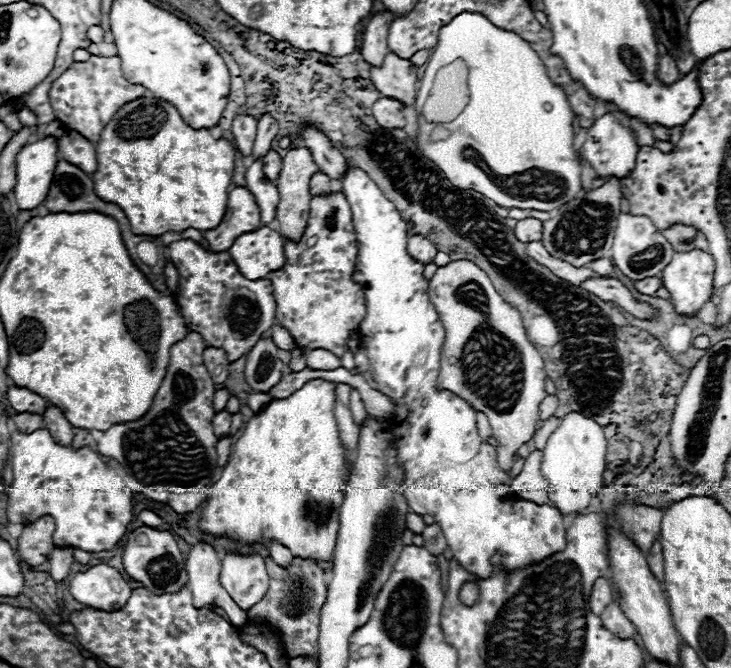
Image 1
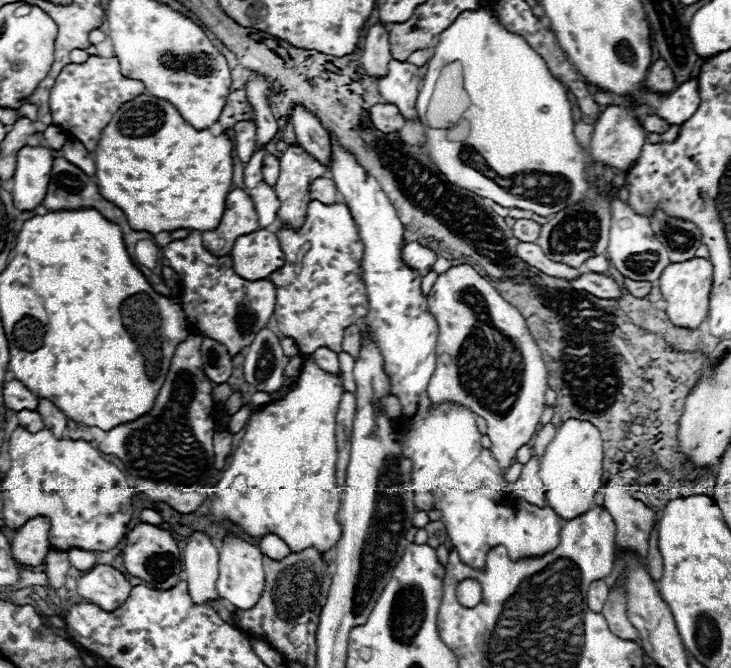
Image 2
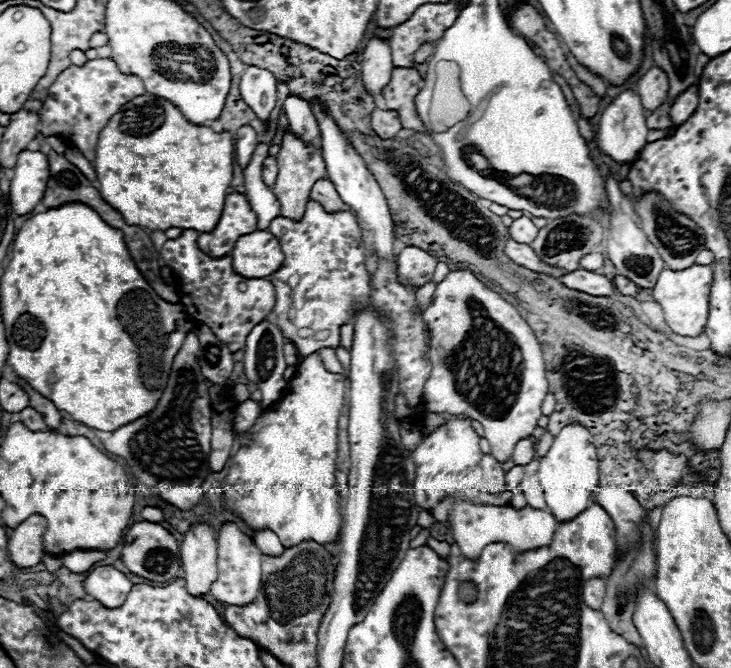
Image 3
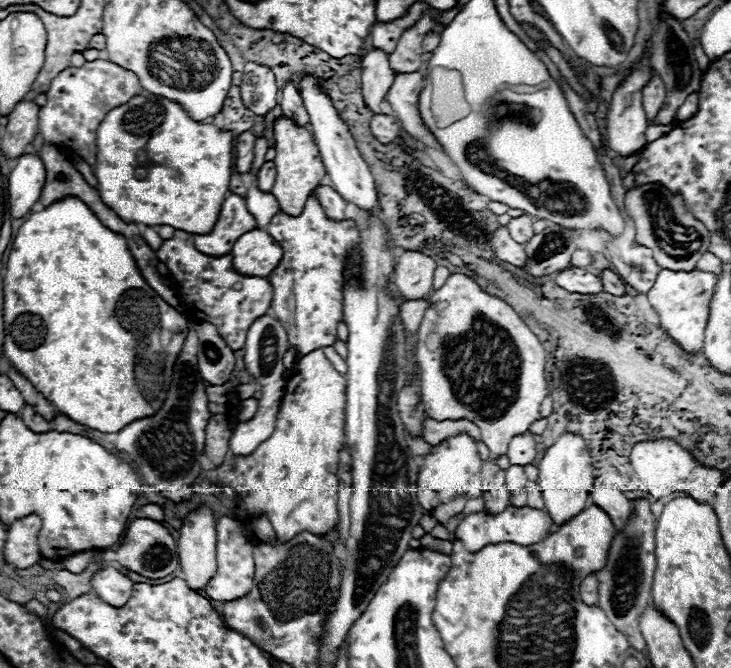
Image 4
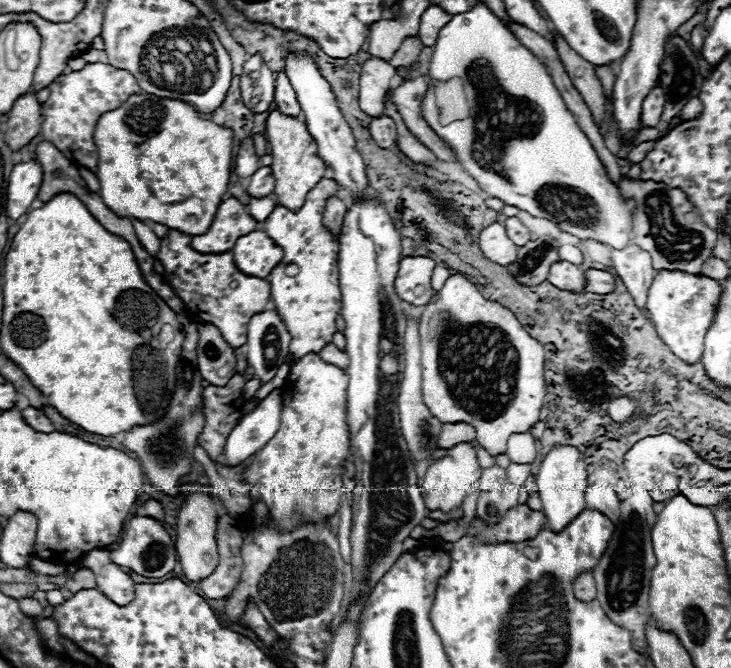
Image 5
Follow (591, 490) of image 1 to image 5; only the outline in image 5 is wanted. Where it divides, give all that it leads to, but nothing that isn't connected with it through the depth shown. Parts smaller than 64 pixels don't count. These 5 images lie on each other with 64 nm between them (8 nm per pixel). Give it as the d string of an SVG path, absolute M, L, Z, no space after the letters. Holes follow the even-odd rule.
M560 444L554 446L542 460L540 472L536 476L536 488L542 500L542 512L548 518L548 528L552 532L560 532L576 514L580 514L586 508L584 494L588 490L588 472L586 472L586 462L584 454L570 444Z

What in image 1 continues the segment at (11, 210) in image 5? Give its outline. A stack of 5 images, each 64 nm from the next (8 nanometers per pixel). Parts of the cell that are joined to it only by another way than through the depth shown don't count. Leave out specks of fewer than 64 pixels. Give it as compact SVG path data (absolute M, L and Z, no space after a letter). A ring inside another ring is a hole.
M54 136L26 144L16 156L14 198L20 210L36 208L48 194L58 162L58 140Z

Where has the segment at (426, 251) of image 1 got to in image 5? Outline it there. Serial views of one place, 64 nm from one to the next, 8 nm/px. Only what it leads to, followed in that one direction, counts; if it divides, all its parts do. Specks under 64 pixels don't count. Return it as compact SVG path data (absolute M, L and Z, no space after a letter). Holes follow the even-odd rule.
M404 256L396 274L396 294L414 306L426 306L434 294L432 290L432 272L436 262L426 256Z

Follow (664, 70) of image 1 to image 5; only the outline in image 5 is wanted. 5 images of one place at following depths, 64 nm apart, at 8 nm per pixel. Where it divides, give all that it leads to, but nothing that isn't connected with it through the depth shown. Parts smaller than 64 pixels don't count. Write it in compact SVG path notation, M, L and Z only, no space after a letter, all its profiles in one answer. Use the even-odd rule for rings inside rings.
M656 86L644 98L642 124L644 126L658 126L660 116L662 116L662 108L664 108L664 90L662 90L662 86Z

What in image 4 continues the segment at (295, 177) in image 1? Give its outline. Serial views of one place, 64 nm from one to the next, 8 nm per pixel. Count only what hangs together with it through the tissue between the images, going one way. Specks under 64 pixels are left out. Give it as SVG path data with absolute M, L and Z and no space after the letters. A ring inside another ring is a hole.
M278 118L274 124L274 140L276 140L276 182L272 194L276 196L280 210L290 216L300 216L310 192L322 182L326 176L324 164L320 160L318 146L314 144L312 132L308 128L298 128L290 118Z

